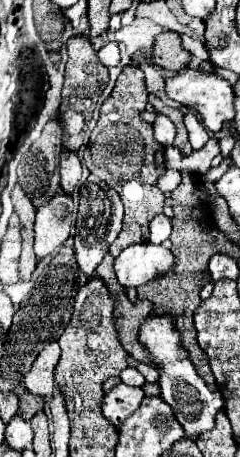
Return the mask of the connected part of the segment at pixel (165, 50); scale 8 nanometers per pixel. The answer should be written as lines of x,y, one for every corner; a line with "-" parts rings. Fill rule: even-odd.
164,32
164,34
156,36
152,58
164,70
176,74
176,72
188,68
192,54
182,48
182,40
176,32

